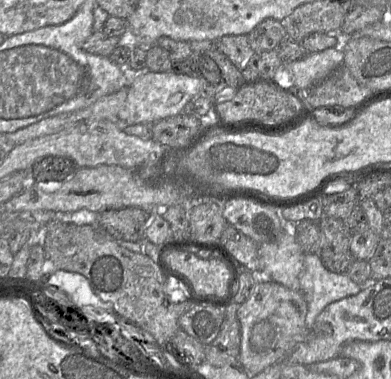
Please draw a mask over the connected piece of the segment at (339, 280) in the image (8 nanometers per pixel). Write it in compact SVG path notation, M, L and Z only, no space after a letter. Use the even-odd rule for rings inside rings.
M305 253L298 289L307 303L306 325L310 329L327 305L358 294L362 286L354 282L347 273L329 271L323 265L319 254Z

